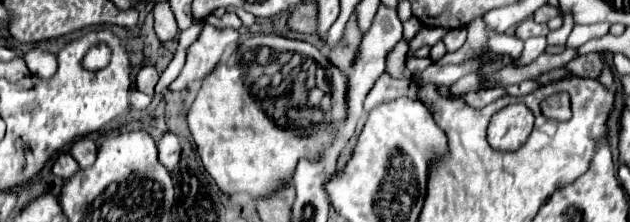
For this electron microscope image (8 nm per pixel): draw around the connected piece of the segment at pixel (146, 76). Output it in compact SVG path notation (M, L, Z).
M146 65L138 71L136 75L136 89L146 93L146 95L154 95L154 87L158 83L158 71L152 67L152 65Z

